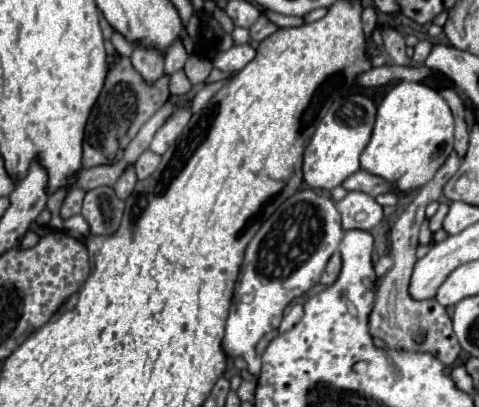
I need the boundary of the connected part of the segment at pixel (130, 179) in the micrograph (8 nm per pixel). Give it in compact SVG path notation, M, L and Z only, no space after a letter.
M132 164L132 166L128 166L128 168L124 170L124 174L118 178L118 182L116 182L112 188L114 188L114 192L116 192L116 196L118 196L120 200L126 200L126 198L132 194L136 182L138 182L138 178L136 178L136 168L134 168L134 164Z

